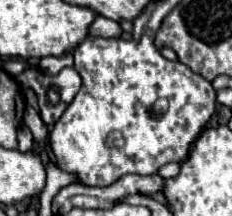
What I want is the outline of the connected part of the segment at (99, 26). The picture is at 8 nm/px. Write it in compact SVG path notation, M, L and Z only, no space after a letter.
M97 17L89 29L89 33L93 37L113 37L113 39L119 39L123 35L123 29L117 21L111 21L107 17Z

